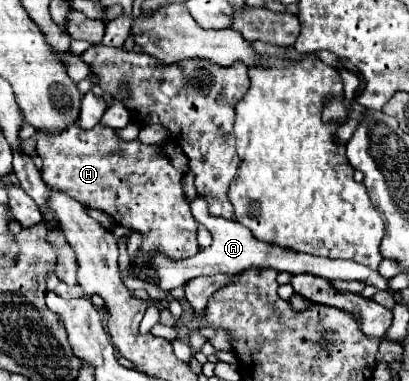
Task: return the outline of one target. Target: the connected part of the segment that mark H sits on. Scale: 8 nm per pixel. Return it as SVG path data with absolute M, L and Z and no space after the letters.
M73 124L59 134L37 132L35 140L37 140L37 154L43 160L41 176L45 184L61 192L67 192L71 198L79 200L85 208L99 208L107 212L121 226L143 232L145 234L145 240L141 246L143 250L159 248L173 260L183 260L199 252L197 222L189 210L189 204L181 188L183 174L171 166L171 162L167 160L167 156L163 156L163 152L159 152L161 146L143 144L139 140L127 142L119 138L115 128L109 128L103 124L97 124L91 130L83 130L81 126Z

